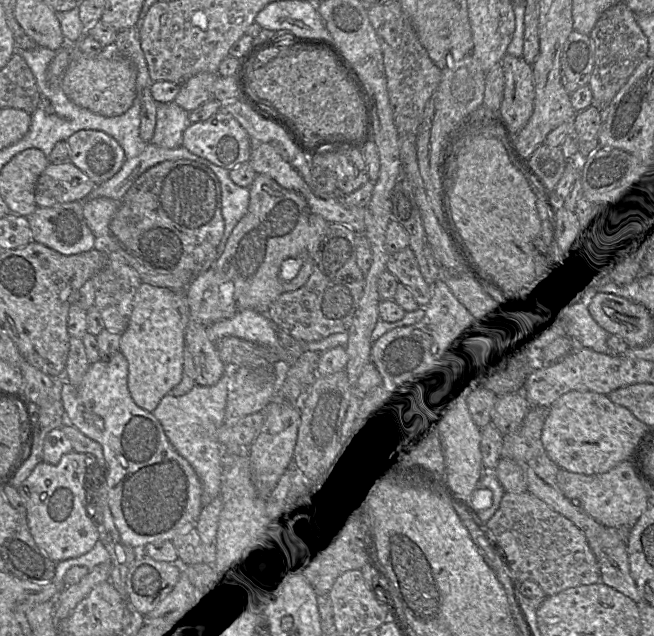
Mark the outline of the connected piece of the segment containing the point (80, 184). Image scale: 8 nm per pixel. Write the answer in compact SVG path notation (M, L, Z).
M72 162L49 163L36 183L35 202L38 207L53 207L73 201L86 201L96 186Z

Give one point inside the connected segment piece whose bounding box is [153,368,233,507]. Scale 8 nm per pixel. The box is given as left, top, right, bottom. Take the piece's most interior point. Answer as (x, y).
(191, 422)

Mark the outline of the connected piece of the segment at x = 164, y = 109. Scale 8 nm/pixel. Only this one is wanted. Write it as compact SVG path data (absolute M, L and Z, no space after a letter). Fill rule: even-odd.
M174 101L157 104L157 121L151 143L166 149L182 145L185 130L190 126L189 112Z

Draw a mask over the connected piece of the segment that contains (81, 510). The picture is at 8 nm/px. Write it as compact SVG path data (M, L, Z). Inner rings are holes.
M72 451L64 455L57 465L41 462L17 488L35 543L56 563L88 553L99 541L97 518L88 513L92 499L90 478L94 470L90 457Z

